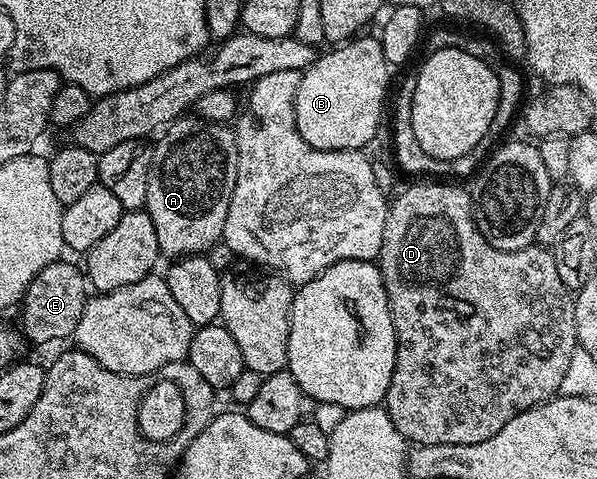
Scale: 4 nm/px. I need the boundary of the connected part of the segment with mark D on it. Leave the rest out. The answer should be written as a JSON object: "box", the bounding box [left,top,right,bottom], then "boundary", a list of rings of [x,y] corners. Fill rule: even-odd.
{"box":[376,182,579,446],"boundary":[[[414,182],[411,188],[404,189],[395,200],[393,197],[386,214],[384,242],[376,261],[384,278],[384,290],[388,294],[388,306],[398,343],[396,366],[392,370],[392,382],[388,386],[384,407],[392,418],[392,426],[396,426],[398,433],[414,446],[468,446],[472,442],[485,442],[492,438],[492,434],[498,433],[507,422],[512,422],[516,414],[559,395],[564,374],[568,374],[568,362],[572,362],[572,354],[579,347],[572,292],[564,286],[564,282],[560,282],[553,251],[546,246],[531,246],[509,252],[492,246],[474,223],[474,207],[470,205],[469,191],[465,187],[453,188],[450,184],[453,183]]]}

